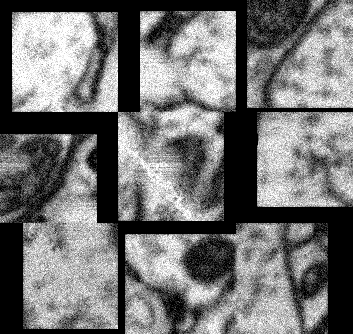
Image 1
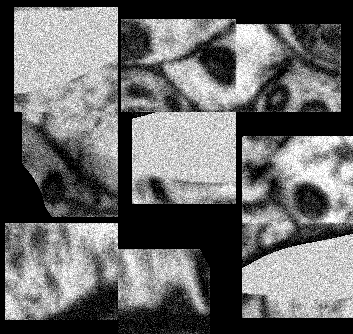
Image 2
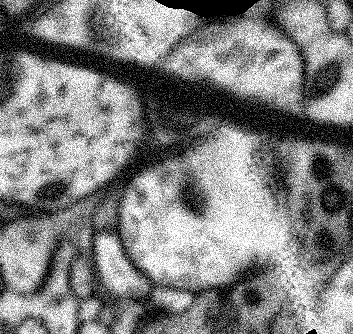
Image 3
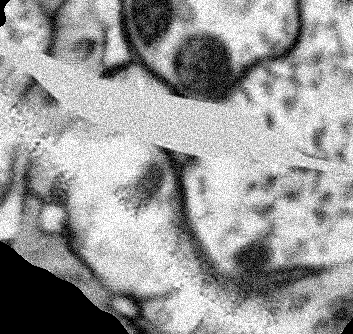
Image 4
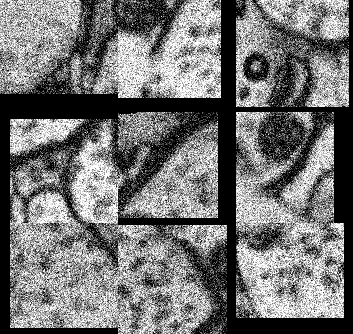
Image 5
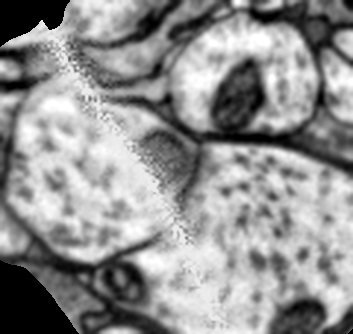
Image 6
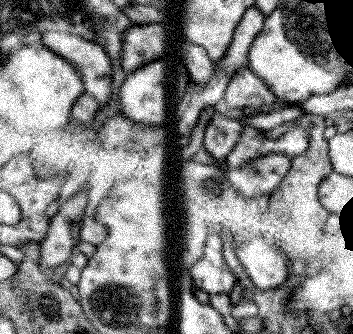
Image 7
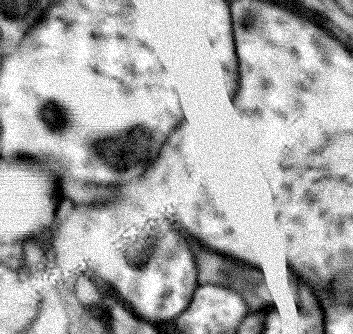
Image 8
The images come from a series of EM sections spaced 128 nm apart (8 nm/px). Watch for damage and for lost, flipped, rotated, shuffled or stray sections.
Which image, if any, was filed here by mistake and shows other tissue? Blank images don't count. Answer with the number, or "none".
7

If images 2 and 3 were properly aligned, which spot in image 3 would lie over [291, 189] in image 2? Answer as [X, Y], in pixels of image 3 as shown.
[33, 209]

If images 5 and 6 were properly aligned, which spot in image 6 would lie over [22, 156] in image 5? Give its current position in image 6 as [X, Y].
[339, 168]

